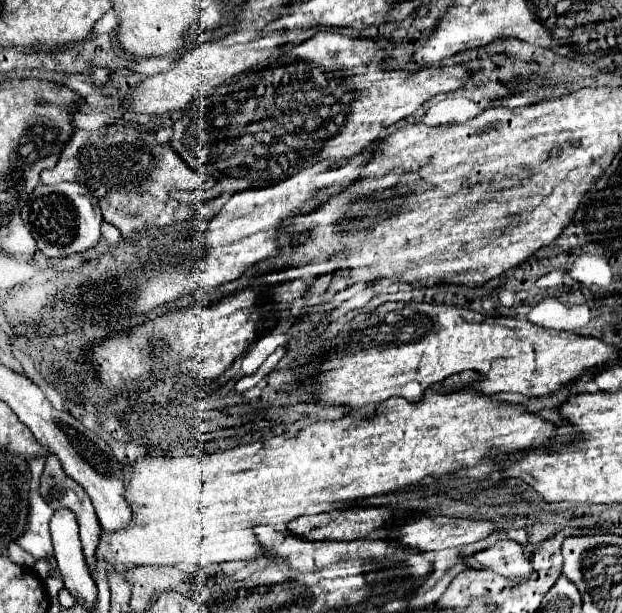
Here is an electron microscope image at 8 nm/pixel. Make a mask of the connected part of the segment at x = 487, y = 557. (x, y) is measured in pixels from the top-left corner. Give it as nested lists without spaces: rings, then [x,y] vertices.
[[[500,537],[494,545],[476,551],[468,561],[468,567],[502,567],[504,575],[512,581],[526,579],[532,569],[532,561],[524,555],[524,547]]]

